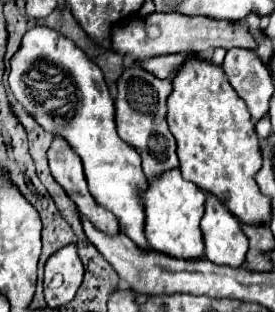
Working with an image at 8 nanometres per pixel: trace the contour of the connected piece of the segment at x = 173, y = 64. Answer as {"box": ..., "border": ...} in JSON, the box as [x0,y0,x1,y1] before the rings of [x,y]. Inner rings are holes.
{"box":[141,54,189,78],"border":[[[167,54],[167,56],[157,56],[157,58],[149,58],[149,60],[141,60],[141,66],[149,72],[153,72],[157,78],[169,78],[173,76],[173,72],[177,70],[179,64],[183,64],[183,60],[189,54]]]}

